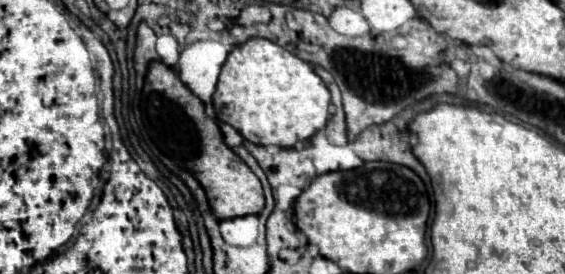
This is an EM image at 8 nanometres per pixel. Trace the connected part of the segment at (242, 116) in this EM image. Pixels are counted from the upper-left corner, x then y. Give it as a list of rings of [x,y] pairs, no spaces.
[[[249,38],[229,52],[225,66],[221,66],[217,90],[213,94],[213,108],[221,122],[233,126],[245,140],[253,144],[273,144],[279,148],[289,148],[297,142],[305,142],[315,132],[325,128],[329,102],[331,94],[323,80],[313,72],[313,66],[265,38]]]

